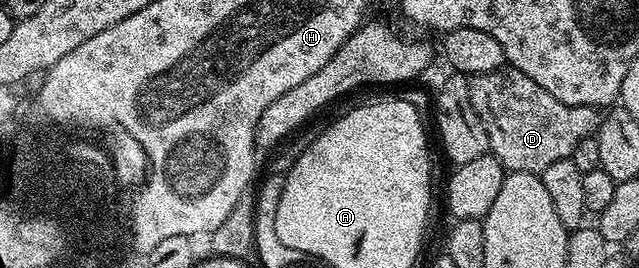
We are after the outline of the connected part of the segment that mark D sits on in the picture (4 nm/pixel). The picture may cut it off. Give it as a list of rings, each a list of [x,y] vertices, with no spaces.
[[[512,67],[502,68],[496,73],[478,73],[470,80],[471,107],[479,115],[483,127],[487,131],[489,152],[499,159],[499,163],[510,173],[541,174],[551,163],[559,163],[572,158],[575,147],[583,139],[594,136],[601,124],[602,114],[591,107],[571,107],[559,103],[555,95],[543,91],[535,79],[527,79],[523,71]]]

